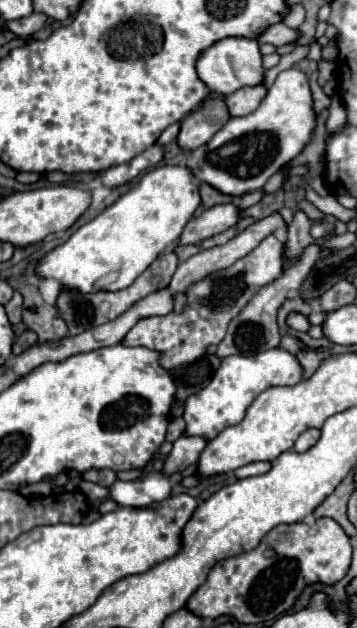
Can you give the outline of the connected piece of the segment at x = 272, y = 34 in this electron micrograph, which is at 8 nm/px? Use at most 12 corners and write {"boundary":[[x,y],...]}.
{"boundary":[[284,23],[258,37],[260,43],[280,45],[298,41],[298,31]]}

